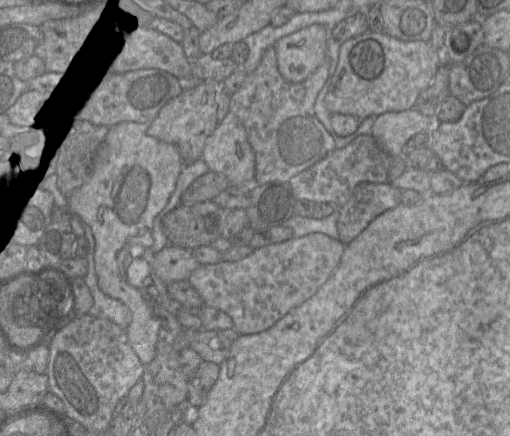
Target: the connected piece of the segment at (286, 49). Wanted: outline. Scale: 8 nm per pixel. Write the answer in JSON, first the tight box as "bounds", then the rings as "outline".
{"bounds":[274,24,329,83],"outline":[[[313,24],[281,37],[274,46],[282,77],[300,83],[313,74],[327,59],[329,36],[326,27]]]}

